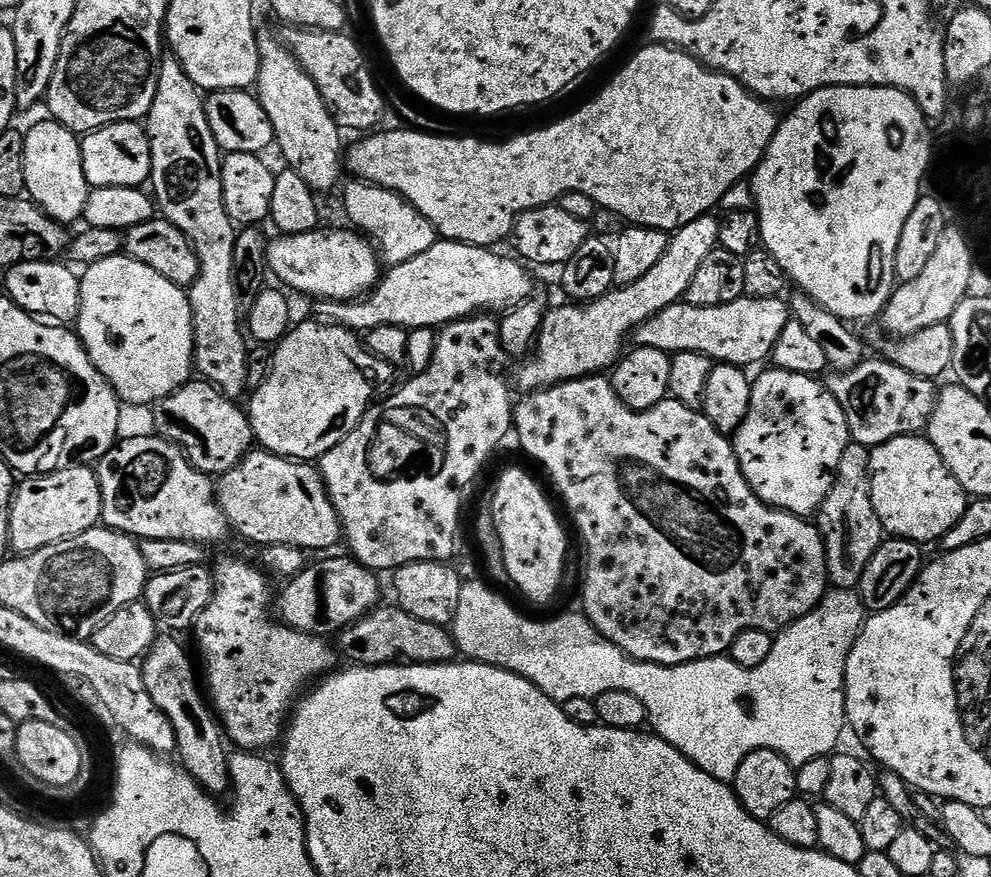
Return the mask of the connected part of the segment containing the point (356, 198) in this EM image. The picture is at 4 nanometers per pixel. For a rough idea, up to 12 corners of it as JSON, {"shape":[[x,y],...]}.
{"shape":[[377,184],[344,192],[347,223],[388,266],[438,239],[410,201]]}

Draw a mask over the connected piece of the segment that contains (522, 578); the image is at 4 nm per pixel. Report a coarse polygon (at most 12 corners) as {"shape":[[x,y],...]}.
{"shape":[[508,468],[490,497],[508,580],[544,604],[568,540],[544,492]]}

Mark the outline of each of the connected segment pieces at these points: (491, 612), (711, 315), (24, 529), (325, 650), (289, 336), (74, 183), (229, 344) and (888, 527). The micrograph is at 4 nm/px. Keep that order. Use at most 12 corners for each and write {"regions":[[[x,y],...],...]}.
{"regions":[[[461,583],[461,657],[563,702],[626,690],[714,778],[846,732],[866,609],[838,588],[773,639],[647,664],[583,614],[531,620]],[[781,297],[671,304],[642,348],[713,362],[767,361],[790,319]],[[73,466],[15,485],[8,543],[37,552],[97,527],[95,471]],[[214,568],[194,625],[227,739],[268,750],[337,667],[268,613],[269,577]],[[316,318],[275,345],[255,443],[316,462],[373,403],[374,360]],[[51,118],[24,132],[24,187],[59,224],[84,215],[81,137]],[[161,59],[150,192],[198,254],[194,368],[247,389],[237,225],[201,89]],[[927,435],[871,449],[889,537],[938,542],[970,497]]]}

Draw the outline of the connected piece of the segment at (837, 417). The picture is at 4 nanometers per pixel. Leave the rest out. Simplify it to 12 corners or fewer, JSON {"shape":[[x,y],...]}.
{"shape":[[817,377],[752,380],[734,433],[763,504],[808,518],[836,481],[846,414]]}

